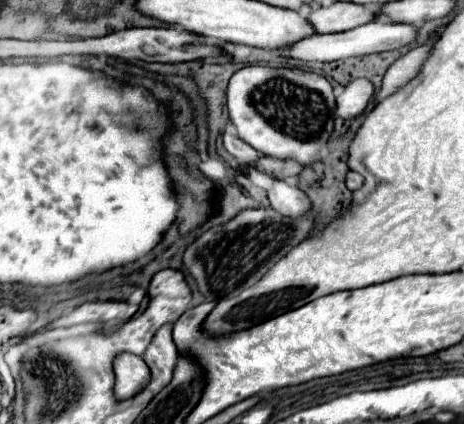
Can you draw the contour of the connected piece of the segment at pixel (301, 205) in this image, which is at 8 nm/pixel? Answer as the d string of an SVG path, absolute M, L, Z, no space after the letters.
M284 180L274 182L274 186L268 190L268 200L270 206L286 218L300 218L312 208L310 198L298 186Z

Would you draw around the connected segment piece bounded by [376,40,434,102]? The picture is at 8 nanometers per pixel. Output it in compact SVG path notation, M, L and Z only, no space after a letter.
M434 40L428 42L426 46L420 46L420 48L410 50L406 56L398 58L398 60L388 68L388 72L386 72L386 76L384 76L382 90L378 92L378 98L376 98L378 102L380 102L382 98L390 96L392 92L396 92L400 86L404 86L412 76L416 76L416 72L420 70L422 62L426 60L426 56L428 56L432 44L434 44Z

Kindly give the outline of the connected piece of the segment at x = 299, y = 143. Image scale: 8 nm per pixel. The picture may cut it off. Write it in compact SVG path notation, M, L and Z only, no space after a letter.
M252 64L230 78L228 110L238 136L254 150L274 160L296 160L302 166L312 166L320 160L334 132L336 100L332 84L320 74Z

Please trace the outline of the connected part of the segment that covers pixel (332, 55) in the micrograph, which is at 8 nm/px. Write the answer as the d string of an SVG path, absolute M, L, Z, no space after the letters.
M374 20L370 24L362 24L354 30L346 32L336 32L336 34L314 34L298 44L294 44L288 50L280 50L278 54L282 56L292 56L300 60L320 60L320 62L332 62L332 60L342 60L350 56L364 56L364 54L374 54L374 52L388 52L388 50L398 50L402 46L412 44L418 38L418 28L412 24L394 24L394 22L384 22L384 20Z

